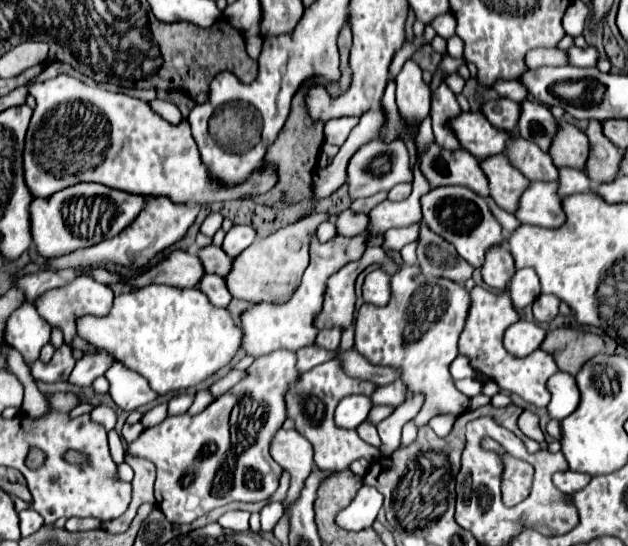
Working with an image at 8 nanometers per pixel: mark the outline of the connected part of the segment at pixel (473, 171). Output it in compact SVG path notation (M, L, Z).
M430 145L428 153L420 159L420 169L426 175L430 187L440 185L464 185L478 193L480 197L488 197L488 179L480 167L480 161L468 151L444 151L440 147Z

